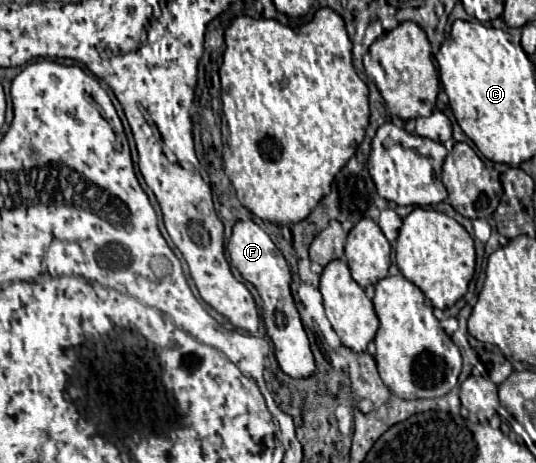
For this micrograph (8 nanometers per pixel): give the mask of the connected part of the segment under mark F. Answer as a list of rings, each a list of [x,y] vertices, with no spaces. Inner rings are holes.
[[[255,221],[235,223],[233,235],[229,241],[229,255],[231,255],[231,263],[239,269],[243,279],[253,283],[253,287],[259,291],[259,295],[263,299],[263,323],[265,323],[267,335],[273,341],[275,357],[279,359],[281,371],[293,379],[309,377],[315,371],[315,361],[313,361],[307,333],[303,329],[299,311],[297,311],[293,295],[291,295],[293,275],[291,275],[289,263],[285,261],[281,251],[273,245],[269,235]]]

